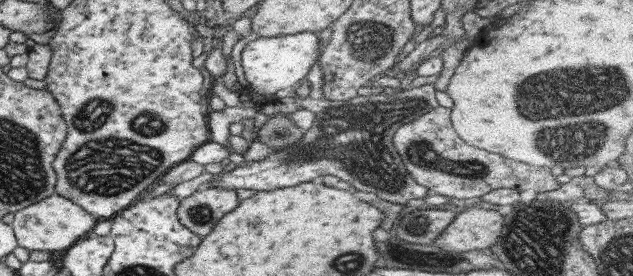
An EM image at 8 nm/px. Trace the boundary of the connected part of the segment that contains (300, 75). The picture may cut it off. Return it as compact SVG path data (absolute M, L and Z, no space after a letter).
M300 32L284 36L259 37L245 44L242 52L240 52L240 66L246 82L250 84L250 88L245 91L250 100L258 107L266 102L274 102L274 100L279 98L286 98L286 96L296 97L294 90L301 82L306 80L306 72L320 58L320 52L322 51L318 51L318 42L318 34Z

